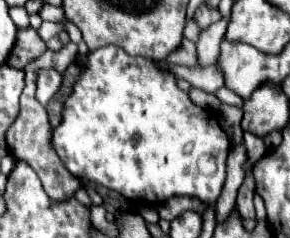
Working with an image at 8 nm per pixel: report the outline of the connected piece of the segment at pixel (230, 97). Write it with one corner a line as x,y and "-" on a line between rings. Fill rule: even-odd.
219,88
217,92
215,92
215,96
223,102
223,104
233,104
233,106
241,106
241,102
243,102
243,98
241,96
237,96
235,92
231,92
229,88

